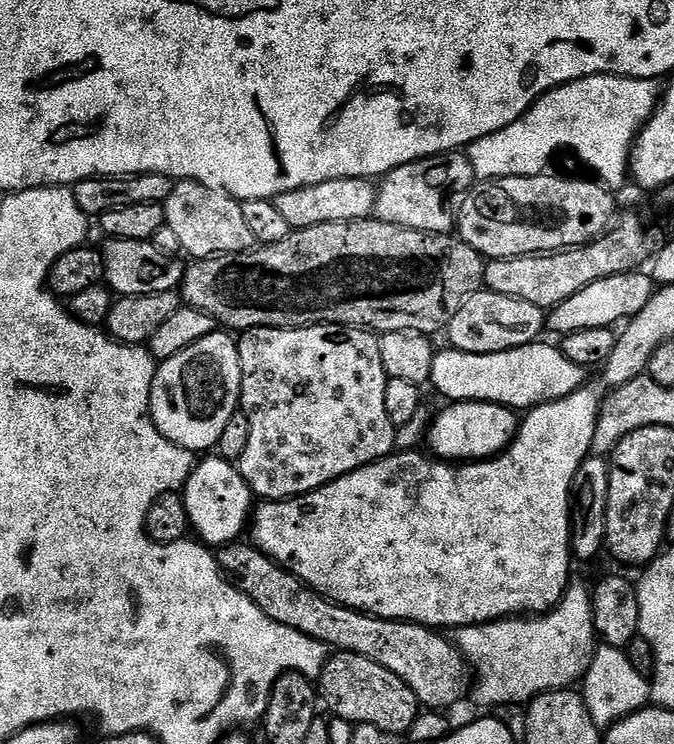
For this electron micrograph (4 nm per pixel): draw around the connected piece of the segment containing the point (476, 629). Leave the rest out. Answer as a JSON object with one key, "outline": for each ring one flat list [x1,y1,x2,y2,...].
{"outline":[[576,582,569,583,568,588,564,592,564,597,551,608,549,612,543,614,536,614,531,617,532,620,527,624,527,619,524,618,505,618,503,620,493,620,490,624,471,624,465,628,457,628,454,632,454,643,459,648,460,653,463,654,465,660,468,661,471,671,474,673,474,696,476,692,476,700,484,708,496,708,499,704,521,704,527,706,531,704,536,696,541,696,547,692,559,692,561,690,568,690,573,687,575,680,580,680,588,672,588,667,592,664,592,651,598,645,598,637,596,635,596,627,592,621,592,594,589,585,576,585]]}

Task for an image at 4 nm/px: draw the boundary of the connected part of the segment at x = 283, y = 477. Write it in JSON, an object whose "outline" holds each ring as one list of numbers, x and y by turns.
{"outline":[[311,324,308,328,250,328,239,333,236,349,242,366,240,408,250,422,250,442,246,442,246,454,242,454,238,467,253,497,264,502,292,500,296,496,316,492,354,470,393,455,397,429,390,422,390,414,386,414,386,386,389,378,382,366,382,350,377,333,369,332,366,328,343,328,341,324]]}

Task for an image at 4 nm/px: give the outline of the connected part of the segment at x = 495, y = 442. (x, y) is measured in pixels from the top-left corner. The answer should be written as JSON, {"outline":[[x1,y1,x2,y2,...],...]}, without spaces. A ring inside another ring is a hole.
{"outline":[[483,400,452,402,448,409,431,421,431,451,445,462,475,462,491,460,499,456,513,440,518,431,518,416,503,404,486,404]]}

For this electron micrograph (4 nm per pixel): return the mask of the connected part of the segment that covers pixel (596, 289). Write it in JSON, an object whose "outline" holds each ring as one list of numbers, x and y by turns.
{"outline":[[633,270,614,274,610,278,602,278,598,282,590,282,586,290,578,290,571,298,566,298,557,308,551,309,546,316,546,328,550,333,557,332,557,337,569,336,578,330,594,330,595,328,612,328,621,322,637,316,650,302,654,291,654,283,644,270]]}

